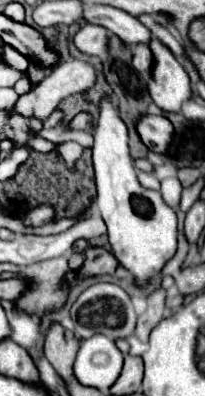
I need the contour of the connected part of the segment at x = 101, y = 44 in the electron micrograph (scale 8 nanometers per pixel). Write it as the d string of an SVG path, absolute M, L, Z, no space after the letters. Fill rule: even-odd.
M86 25L76 33L74 43L86 55L104 57L108 53L108 39L110 39L110 31L106 27Z

